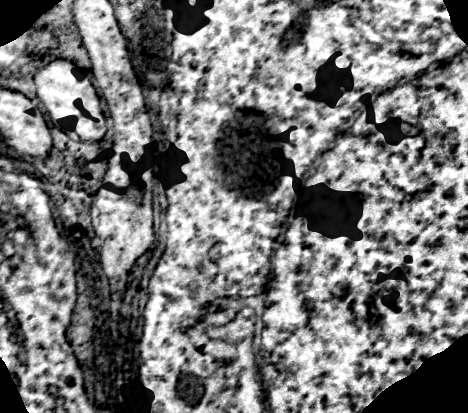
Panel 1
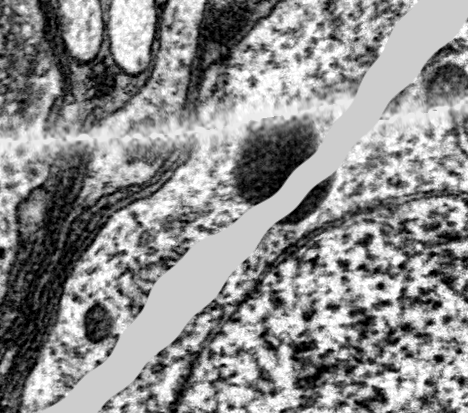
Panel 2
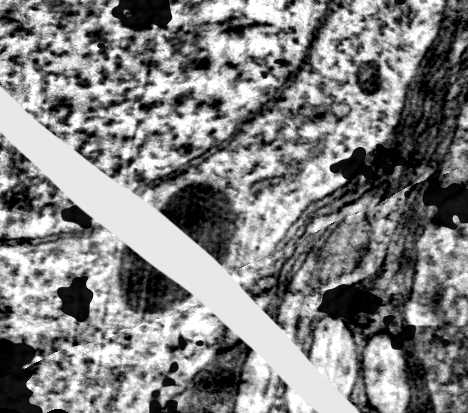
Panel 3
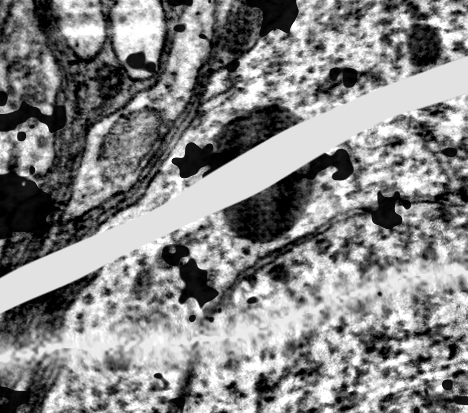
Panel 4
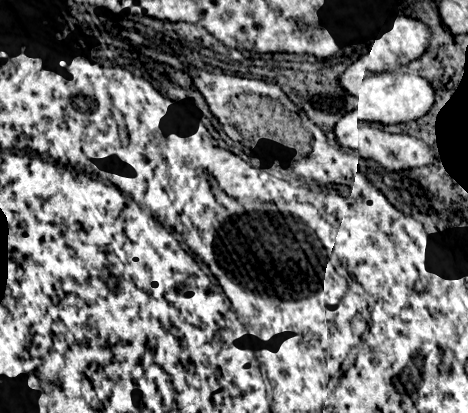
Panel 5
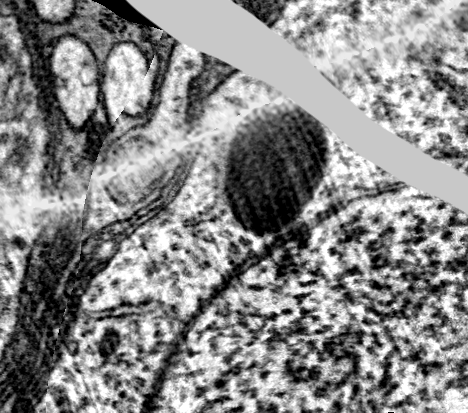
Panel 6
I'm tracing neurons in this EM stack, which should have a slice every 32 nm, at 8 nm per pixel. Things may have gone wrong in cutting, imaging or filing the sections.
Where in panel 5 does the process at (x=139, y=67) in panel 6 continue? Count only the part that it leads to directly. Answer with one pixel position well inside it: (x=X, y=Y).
(x=388, y=97)

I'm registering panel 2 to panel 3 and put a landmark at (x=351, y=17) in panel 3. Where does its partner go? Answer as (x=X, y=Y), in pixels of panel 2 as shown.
(x=144, y=405)

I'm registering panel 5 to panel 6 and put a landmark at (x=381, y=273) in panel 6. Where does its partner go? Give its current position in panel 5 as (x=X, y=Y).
(x=176, y=368)

